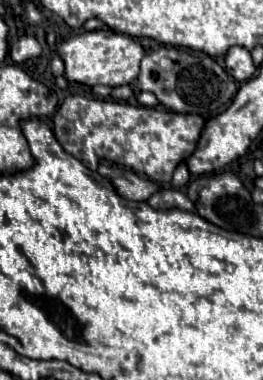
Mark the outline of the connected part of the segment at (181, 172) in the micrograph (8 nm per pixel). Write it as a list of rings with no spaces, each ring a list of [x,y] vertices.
[[[180,163],[180,167],[176,167],[176,171],[174,171],[172,185],[174,185],[176,189],[180,189],[180,187],[184,187],[184,185],[188,184],[189,181],[190,171],[188,171],[188,167],[186,167],[184,163]]]

